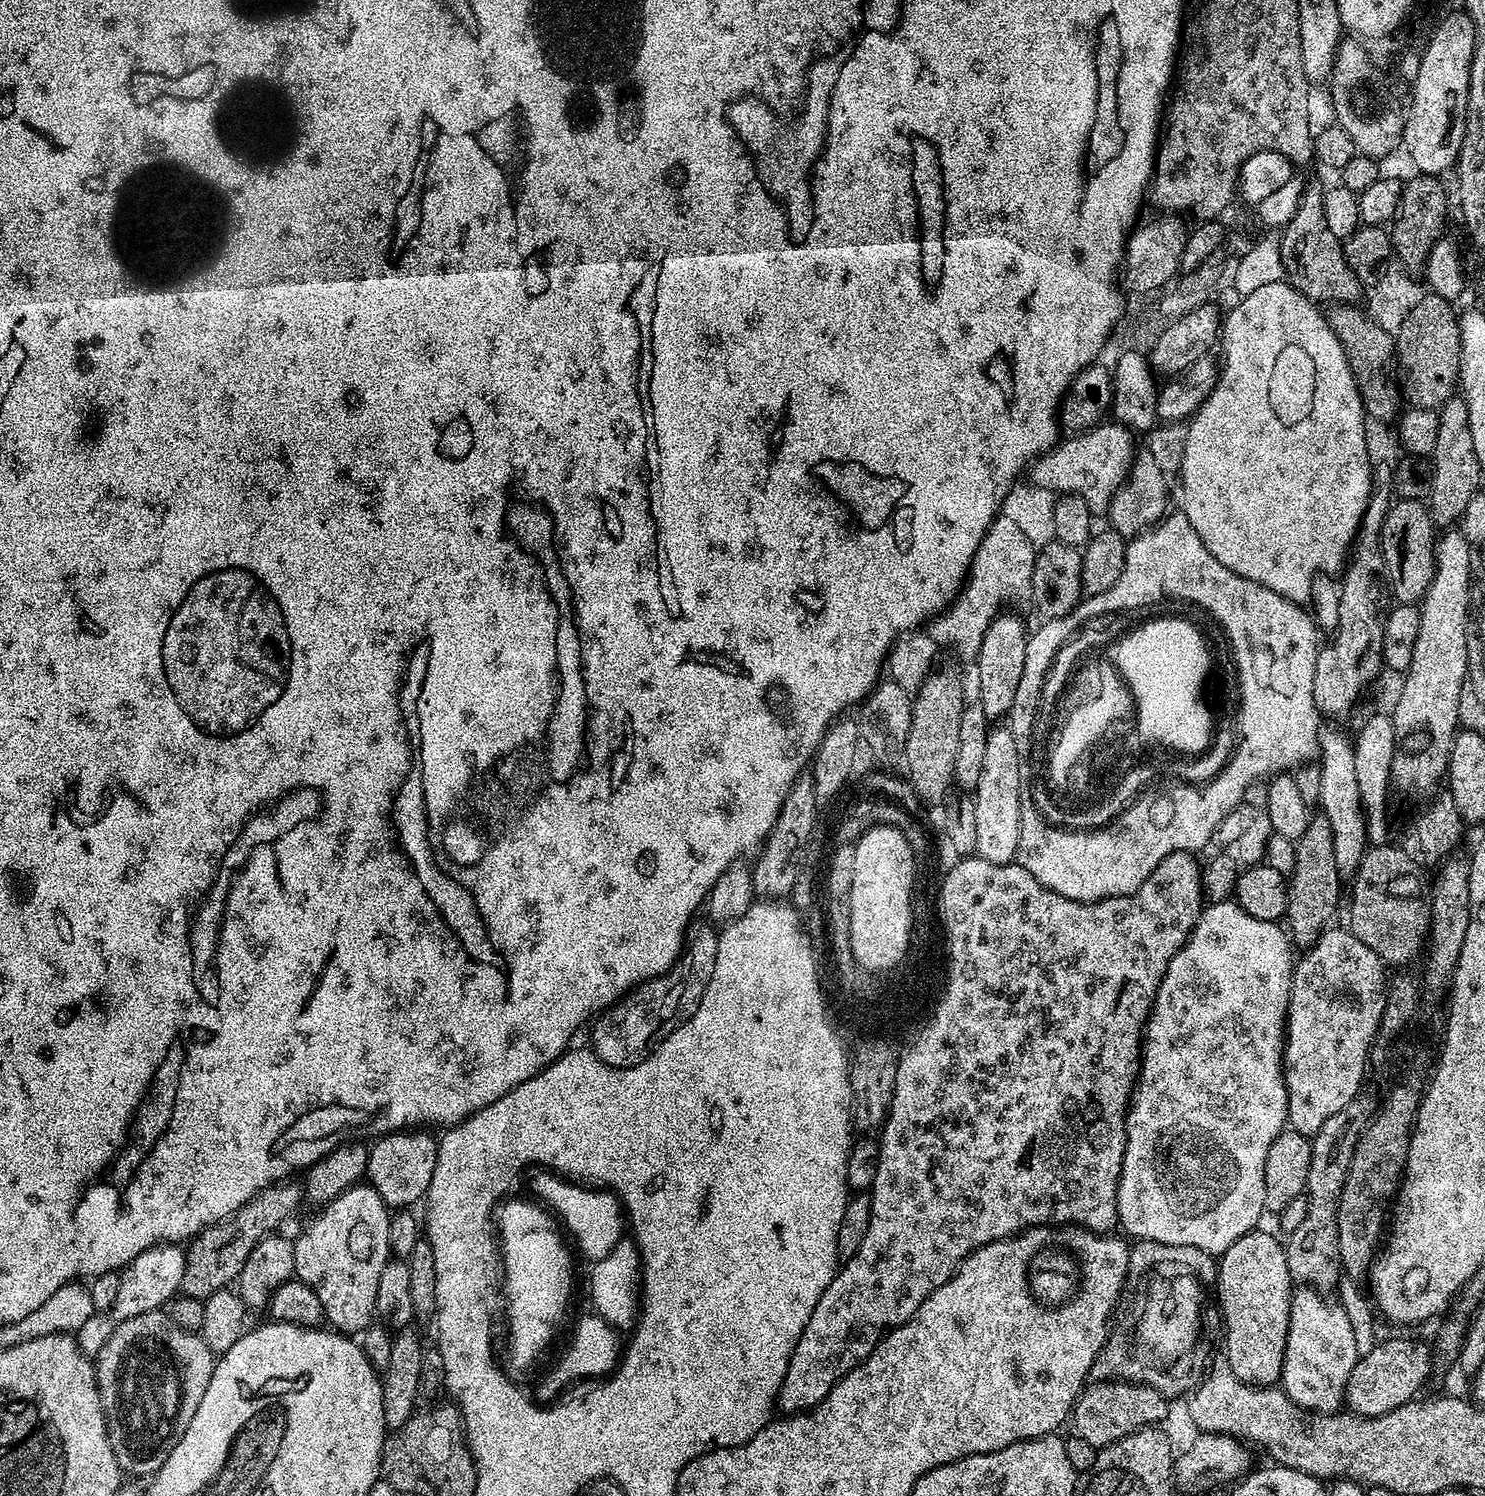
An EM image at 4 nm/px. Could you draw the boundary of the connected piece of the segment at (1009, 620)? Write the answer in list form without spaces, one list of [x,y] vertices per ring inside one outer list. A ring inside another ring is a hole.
[[[1001,614],[993,620],[982,638],[982,646],[978,650],[974,667],[976,667],[976,688],[980,691],[978,703],[986,710],[989,722],[1000,720],[1011,713],[1014,702],[1019,697],[1024,683],[1024,672],[1030,666],[1030,636],[1024,633],[1024,624],[1016,616]]]

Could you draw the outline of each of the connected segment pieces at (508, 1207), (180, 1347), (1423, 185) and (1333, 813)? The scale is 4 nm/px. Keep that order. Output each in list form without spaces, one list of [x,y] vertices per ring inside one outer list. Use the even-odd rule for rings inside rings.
[[[510,1200],[507,1202],[503,1201],[498,1204],[494,1210],[494,1224],[496,1227],[496,1232],[498,1235],[498,1242],[501,1249],[501,1259],[502,1259],[502,1292],[505,1298],[506,1312],[508,1314],[508,1334],[510,1338],[506,1342],[506,1358],[508,1364],[506,1363],[507,1369],[516,1372],[526,1372],[533,1368],[537,1364],[538,1360],[541,1358],[542,1354],[545,1352],[546,1348],[551,1344],[554,1336],[558,1332],[558,1328],[566,1314],[568,1308],[568,1300],[572,1292],[572,1260],[570,1254],[558,1232],[556,1226],[557,1221],[555,1217],[545,1208],[542,1207],[539,1203],[526,1202],[524,1200]]]
[[[164,1310],[126,1318],[126,1322],[110,1334],[106,1346],[102,1346],[94,1358],[94,1367],[96,1389],[100,1391],[100,1401],[108,1421],[110,1446],[114,1450],[114,1458],[118,1458],[121,1473],[128,1475],[129,1472],[132,1478],[148,1478],[164,1465],[170,1450],[174,1450],[182,1434],[186,1434],[186,1426],[190,1426],[190,1418],[194,1418],[194,1410],[198,1410],[198,1402],[202,1402],[206,1386],[210,1386],[213,1363],[214,1354],[202,1337],[174,1326]]]
[[[1416,174],[1413,177],[1408,182],[1406,180],[1401,187],[1399,210],[1396,211],[1396,218],[1392,222],[1390,235],[1393,251],[1399,263],[1407,271],[1418,272],[1428,260],[1430,250],[1445,233],[1444,224],[1450,205],[1445,198],[1439,177],[1423,174]]]
[[[1325,731],[1320,738],[1318,765],[1321,770],[1318,804],[1322,815],[1330,822],[1330,830],[1334,830],[1334,858],[1338,861],[1341,877],[1351,878],[1368,851],[1370,841],[1368,817],[1364,814],[1364,803],[1358,790],[1358,770],[1354,770],[1354,744],[1350,736],[1344,732]]]

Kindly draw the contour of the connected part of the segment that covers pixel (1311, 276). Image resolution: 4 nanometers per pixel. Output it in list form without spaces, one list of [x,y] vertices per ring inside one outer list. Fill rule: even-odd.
[[[1309,183],[1297,212],[1282,228],[1284,236],[1281,235],[1279,241],[1286,280],[1309,300],[1321,305],[1356,304],[1362,281],[1356,277],[1354,270],[1350,270],[1344,245],[1338,238],[1334,238],[1334,233],[1326,222],[1326,214],[1322,211],[1325,191],[1325,185]]]

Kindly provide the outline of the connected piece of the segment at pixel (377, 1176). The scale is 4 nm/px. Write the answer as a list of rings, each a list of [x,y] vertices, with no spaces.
[[[405,1130],[402,1132],[389,1132],[387,1136],[381,1136],[375,1141],[376,1145],[368,1148],[367,1183],[383,1198],[384,1203],[392,1210],[408,1210],[425,1199],[430,1186],[430,1178],[434,1178],[434,1166],[438,1158],[436,1149],[438,1140],[431,1136],[428,1130]]]

